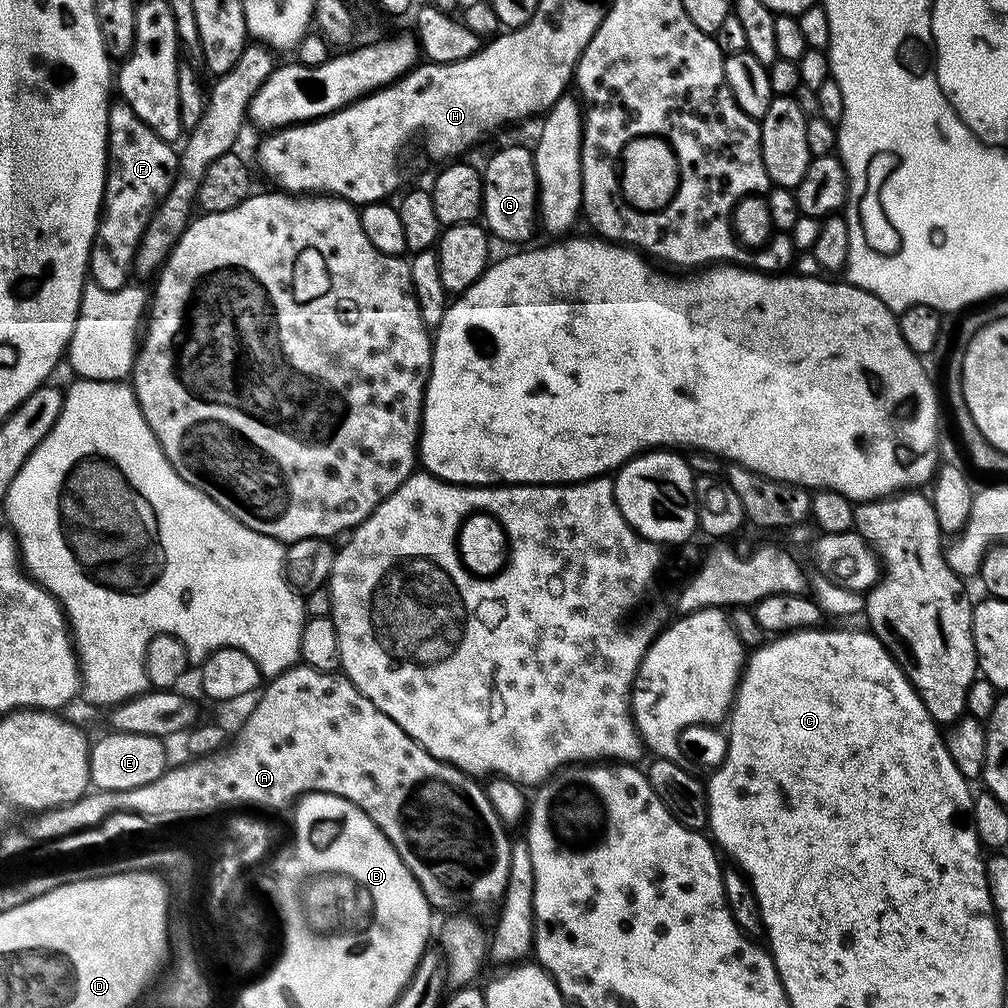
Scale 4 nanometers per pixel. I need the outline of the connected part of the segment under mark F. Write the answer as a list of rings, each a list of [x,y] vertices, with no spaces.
[[[113,103],[108,109],[108,173],[104,179],[104,203],[92,253],[88,255],[90,280],[106,291],[117,291],[129,283],[142,234],[176,177],[178,152],[162,139],[129,104]]]

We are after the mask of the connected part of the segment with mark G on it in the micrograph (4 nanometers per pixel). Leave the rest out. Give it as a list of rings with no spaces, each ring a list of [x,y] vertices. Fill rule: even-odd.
[[[500,148],[488,160],[488,165],[483,165],[484,177],[484,206],[482,209],[482,224],[493,237],[505,240],[512,246],[520,246],[523,240],[528,240],[538,232],[538,201],[540,198],[539,182],[536,180],[533,149],[528,148]]]

